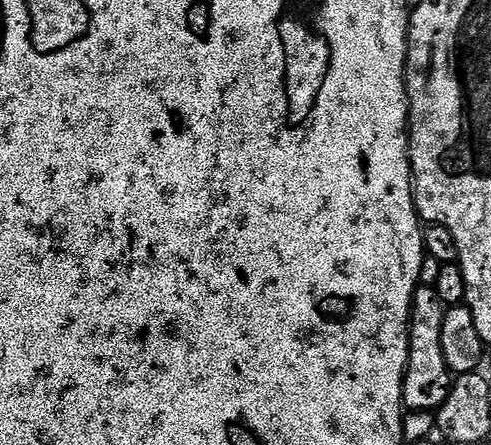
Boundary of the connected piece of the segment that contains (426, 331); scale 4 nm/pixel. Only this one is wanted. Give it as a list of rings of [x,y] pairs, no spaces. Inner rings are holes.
[[[420,285],[411,297],[410,322],[407,328],[407,363],[403,374],[403,406],[407,411],[434,412],[445,401],[447,389],[453,379],[445,365],[445,355],[441,353],[441,321],[445,305],[437,297],[434,286]]]

